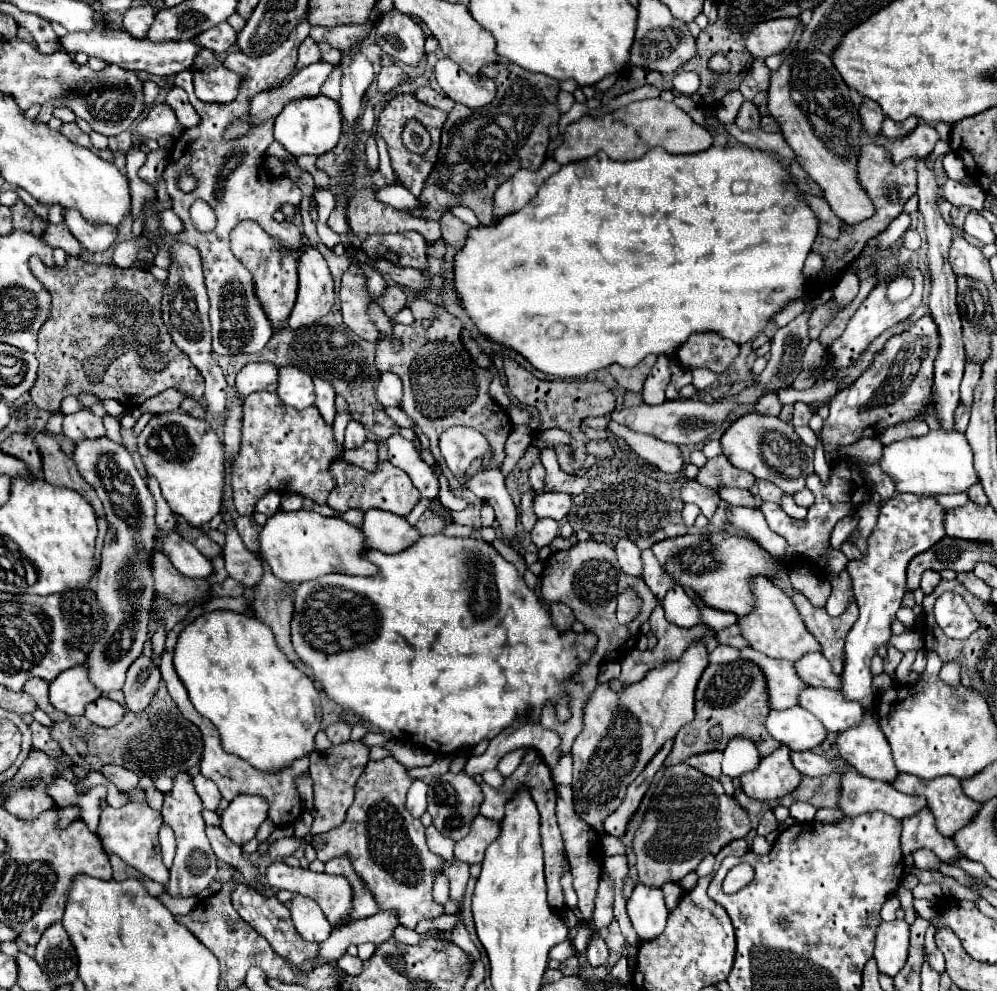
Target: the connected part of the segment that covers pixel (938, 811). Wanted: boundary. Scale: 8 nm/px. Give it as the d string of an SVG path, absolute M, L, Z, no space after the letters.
M899 773L897 779L891 783L897 791L907 793L907 795L919 795L925 797L929 801L929 809L937 821L937 829L941 829L941 833L945 833L945 837L953 837L955 831L959 831L961 827L965 827L973 815L977 813L977 809L981 807L977 801L965 797L965 793L961 791L961 783L957 781L957 777L937 777L933 781L925 781L907 773Z

